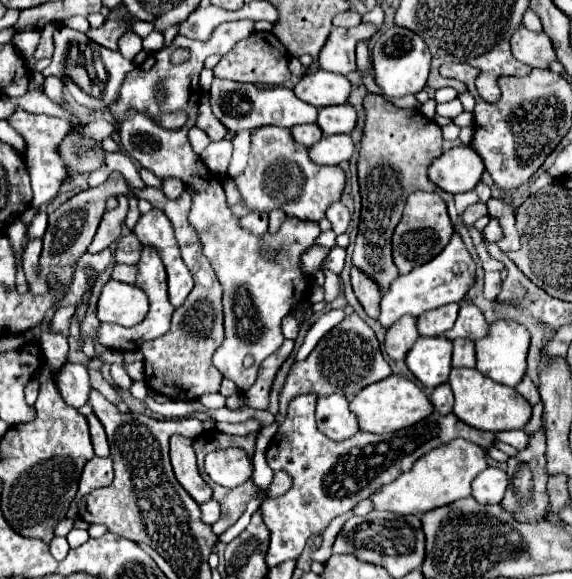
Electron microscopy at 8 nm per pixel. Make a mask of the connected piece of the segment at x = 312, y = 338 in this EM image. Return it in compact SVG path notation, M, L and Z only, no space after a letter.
M330 310L330 312L322 314L322 316L310 326L310 330L306 332L304 344L302 344L300 350L296 352L296 362L306 360L308 354L312 352L312 348L318 344L318 340L320 340L328 330L332 330L336 324L340 324L342 318L344 318L344 312L342 312L342 310Z

